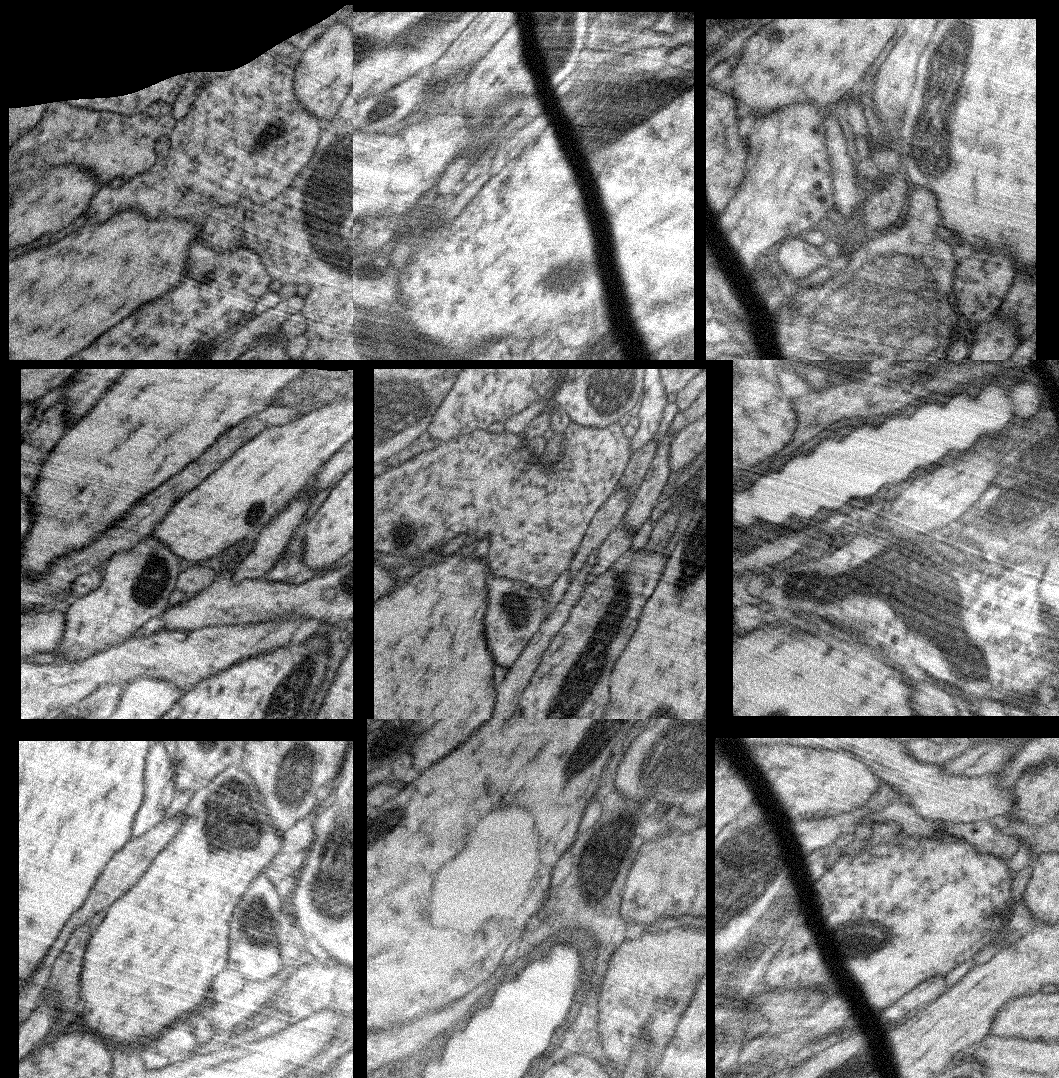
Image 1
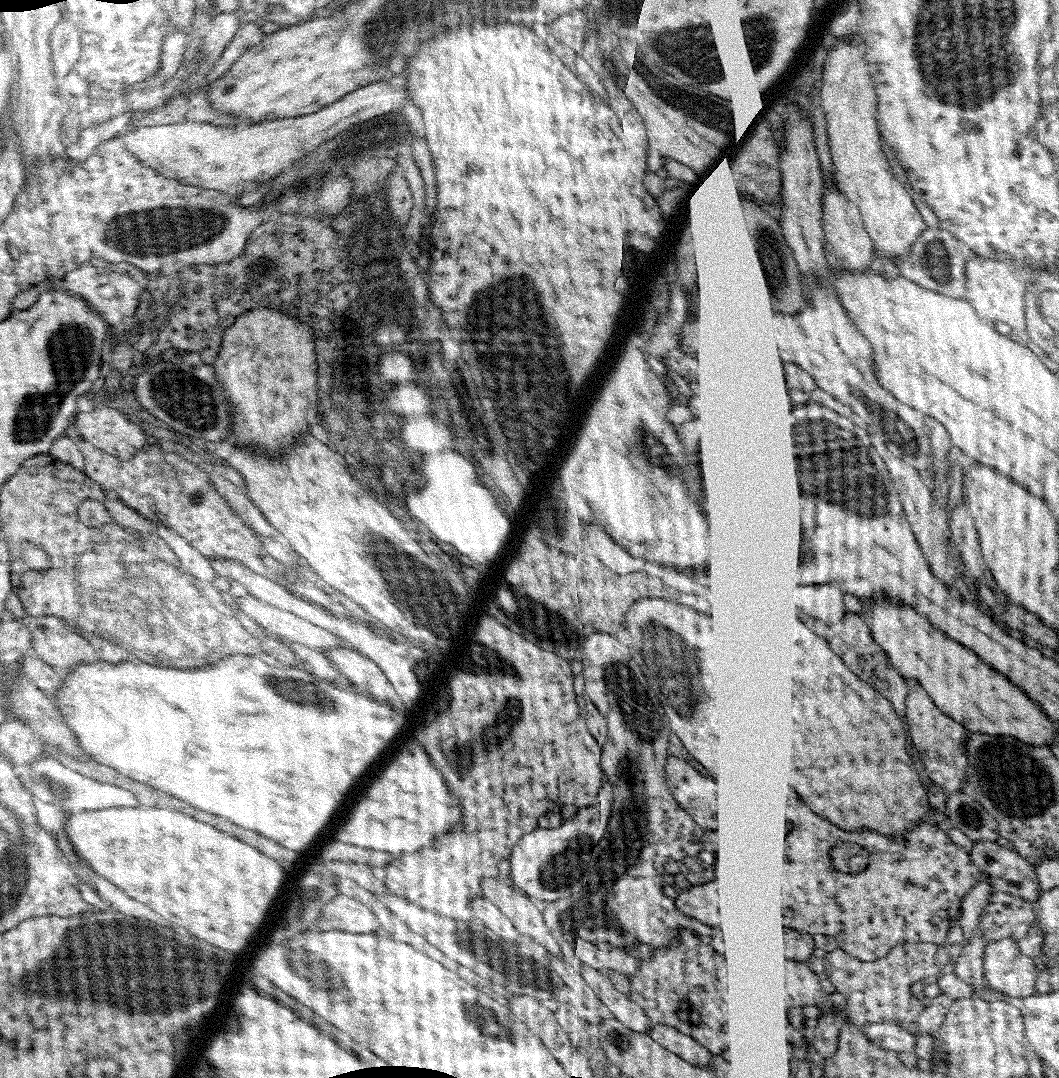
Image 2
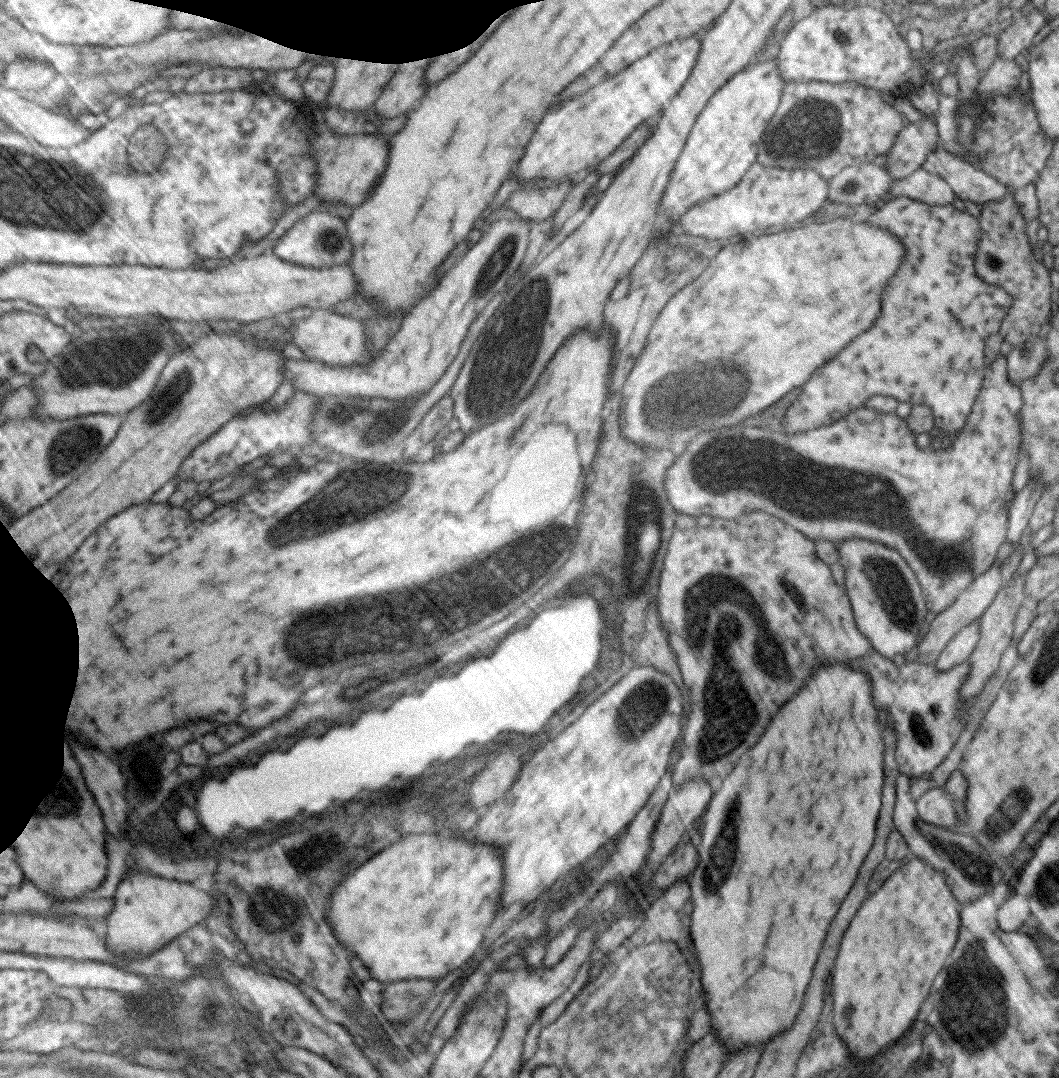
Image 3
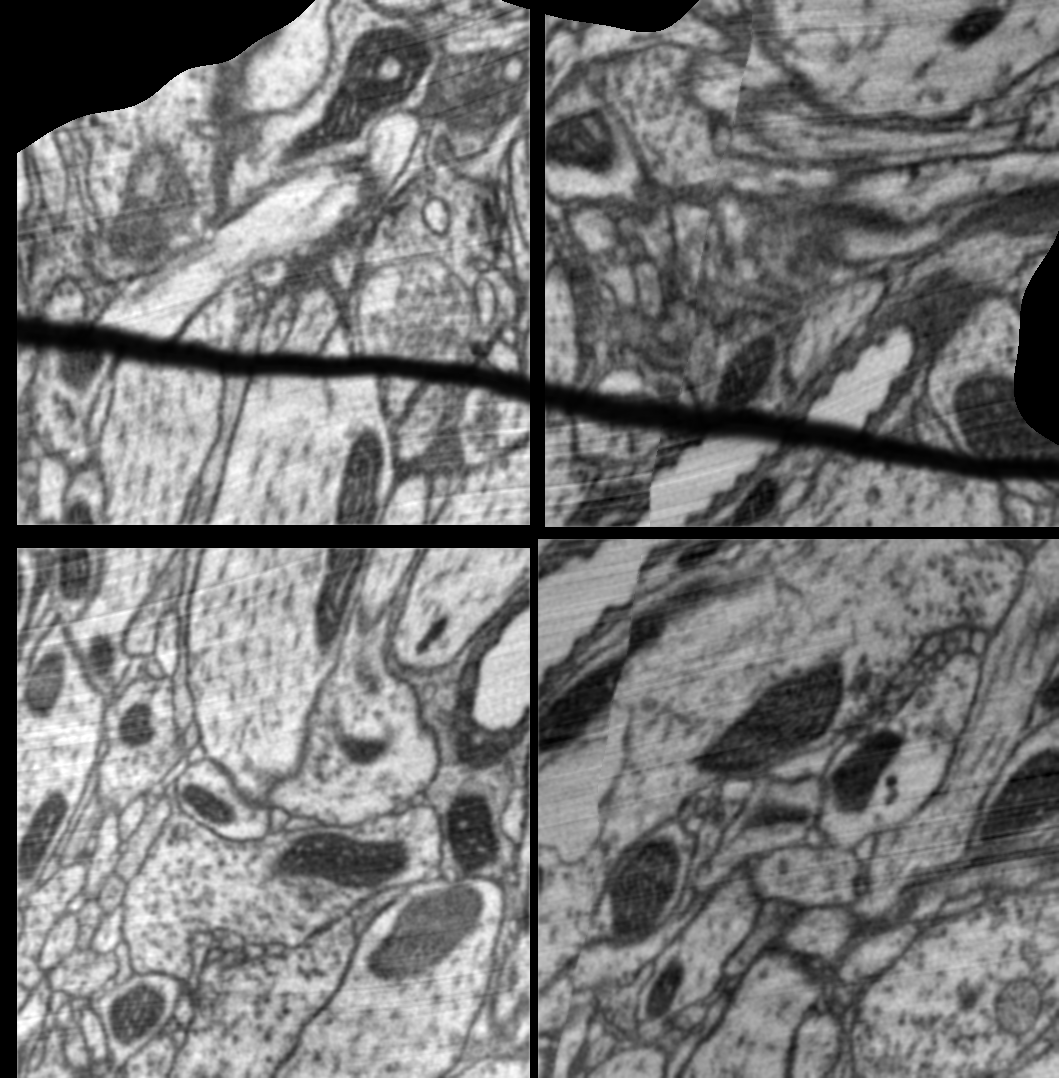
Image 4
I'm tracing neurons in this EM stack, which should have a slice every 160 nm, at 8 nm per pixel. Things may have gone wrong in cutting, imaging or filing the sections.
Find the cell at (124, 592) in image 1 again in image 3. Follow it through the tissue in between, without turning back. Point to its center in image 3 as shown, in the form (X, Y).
(431, 338)

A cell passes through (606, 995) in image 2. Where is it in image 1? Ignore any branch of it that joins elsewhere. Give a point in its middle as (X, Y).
(689, 441)

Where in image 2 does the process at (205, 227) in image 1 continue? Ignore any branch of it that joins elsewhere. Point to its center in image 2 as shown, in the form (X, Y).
(878, 990)

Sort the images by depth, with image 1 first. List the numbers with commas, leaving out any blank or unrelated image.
1, 4, 3, 2

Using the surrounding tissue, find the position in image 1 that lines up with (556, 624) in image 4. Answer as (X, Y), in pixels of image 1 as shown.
(457, 1066)

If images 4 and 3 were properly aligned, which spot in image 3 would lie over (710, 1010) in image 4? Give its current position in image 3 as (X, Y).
(483, 204)

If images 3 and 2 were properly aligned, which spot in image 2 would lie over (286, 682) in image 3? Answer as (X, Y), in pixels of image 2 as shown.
(470, 283)

